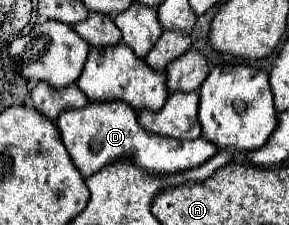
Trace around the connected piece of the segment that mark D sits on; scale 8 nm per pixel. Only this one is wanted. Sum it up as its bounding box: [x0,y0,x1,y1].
[57,102,217,178]

